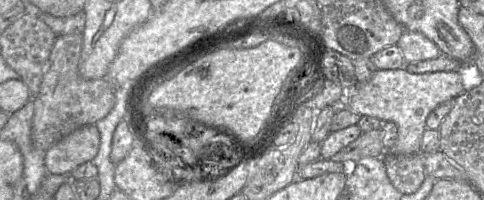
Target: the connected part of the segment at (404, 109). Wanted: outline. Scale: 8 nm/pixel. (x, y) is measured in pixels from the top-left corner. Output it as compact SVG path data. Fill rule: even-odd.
M404 67L394 70L376 70L371 79L347 91L340 106L361 115L375 117L382 122L394 122L398 128L395 145L386 152L395 154L418 154L421 152L422 136L426 119L441 103L455 99L464 92L461 75L458 71L428 72L414 74Z

